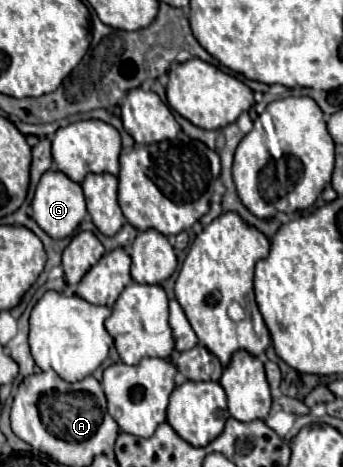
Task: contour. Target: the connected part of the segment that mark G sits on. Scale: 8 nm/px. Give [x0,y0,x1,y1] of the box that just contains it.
[32,170,86,240]

